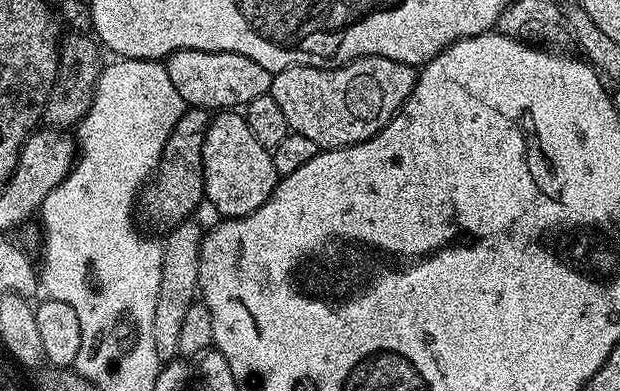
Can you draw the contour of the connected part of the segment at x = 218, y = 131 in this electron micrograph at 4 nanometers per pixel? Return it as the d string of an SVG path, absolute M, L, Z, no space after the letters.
M234 109L219 110L211 118L206 130L202 156L204 157L204 177L202 178L204 195L208 203L211 203L219 211L219 216L227 219L239 219L256 209L260 209L260 205L264 205L264 201L268 201L268 197L272 197L274 186L278 184L280 178L276 173L274 156L271 148L260 145L260 141L256 141L252 129L248 129L245 114Z

